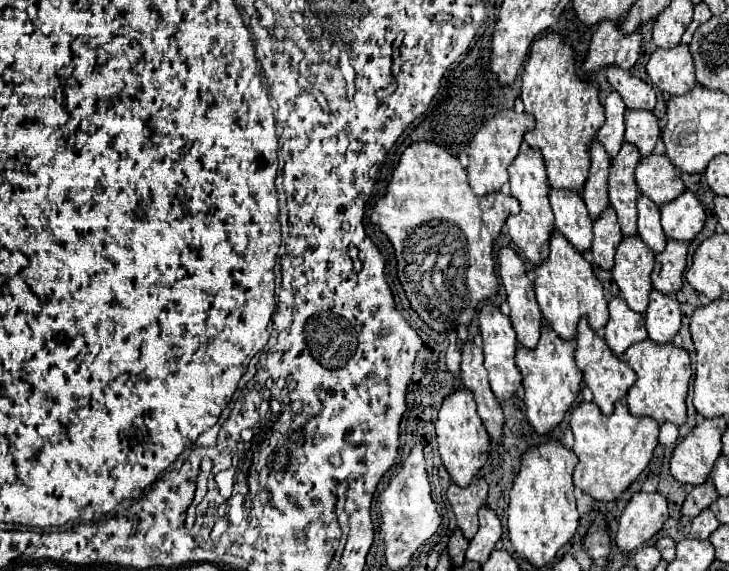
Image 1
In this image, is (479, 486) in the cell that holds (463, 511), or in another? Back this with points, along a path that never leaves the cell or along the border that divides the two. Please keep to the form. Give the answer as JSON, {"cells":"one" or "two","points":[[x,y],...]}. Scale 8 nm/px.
{"cells":"one","points":[[474,500]]}

